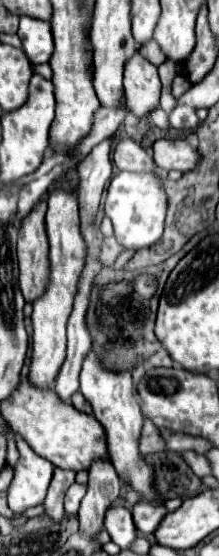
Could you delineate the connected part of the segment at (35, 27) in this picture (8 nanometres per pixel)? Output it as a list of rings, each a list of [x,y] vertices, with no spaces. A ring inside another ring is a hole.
[[[21,16],[17,36],[21,38],[23,50],[33,64],[43,64],[43,62],[51,60],[51,54],[53,54],[55,46],[53,46],[51,26],[47,22]]]

